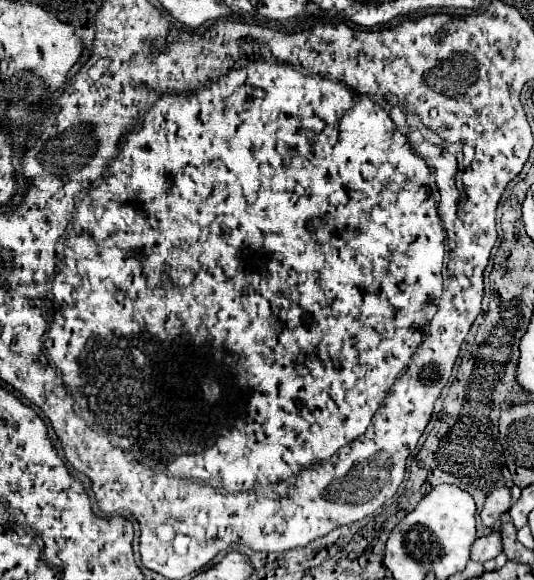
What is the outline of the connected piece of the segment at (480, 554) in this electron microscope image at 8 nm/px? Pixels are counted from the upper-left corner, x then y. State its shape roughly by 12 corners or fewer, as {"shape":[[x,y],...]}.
{"shape":[[499,531],[479,537],[471,547],[471,559],[479,563],[501,553]]}

